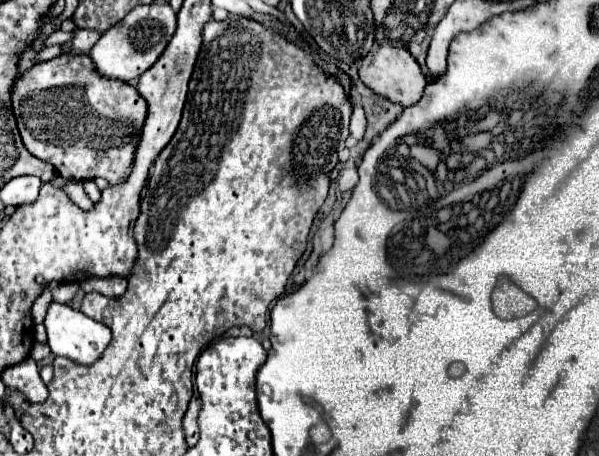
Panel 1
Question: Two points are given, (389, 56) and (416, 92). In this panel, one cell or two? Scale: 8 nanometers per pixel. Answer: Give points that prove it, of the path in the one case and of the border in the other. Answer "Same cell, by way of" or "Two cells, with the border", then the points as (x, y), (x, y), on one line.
Same cell, by way of (404, 72)

